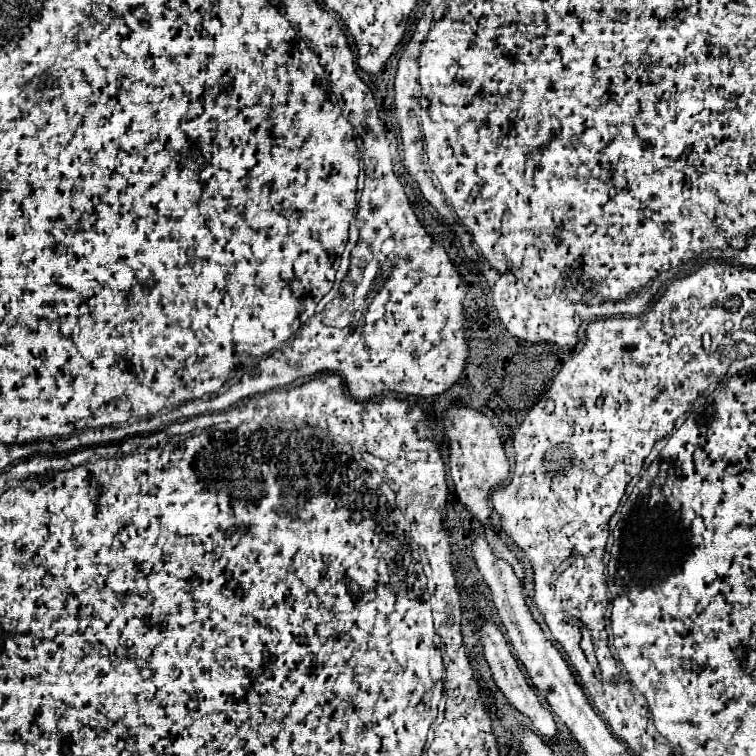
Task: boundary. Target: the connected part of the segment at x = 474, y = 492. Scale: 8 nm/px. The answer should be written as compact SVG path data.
M450 407L442 421L446 427L446 437L450 439L450 477L454 481L456 495L458 495L460 503L466 505L466 509L474 515L474 519L478 519L484 525L484 535L486 535L486 541L488 541L492 553L498 559L504 559L508 565L512 565L516 577L520 579L520 583L524 583L524 577L526 577L524 565L518 561L518 557L502 541L502 537L494 531L494 525L490 523L490 513L492 513L490 493L494 487L498 487L506 481L508 471L510 471L510 463L504 453L504 445L500 441L498 431L494 429L492 421L486 415L482 415L480 411L474 411L470 407Z

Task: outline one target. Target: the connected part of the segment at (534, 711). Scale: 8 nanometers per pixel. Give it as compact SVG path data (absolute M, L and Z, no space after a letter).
M484 623L482 629L480 629L480 639L482 639L482 645L484 645L484 657L492 669L492 677L494 677L494 683L500 687L500 691L506 695L506 699L510 701L512 707L516 707L522 715L526 715L530 721L532 721L532 729L538 733L538 735L544 735L548 739L556 739L558 737L558 725L554 721L554 717L542 707L542 703L538 701L538 695L536 691L530 687L530 683L526 681L526 677L522 675L512 651L510 651L510 645L506 641L506 637L502 635L502 631L498 629L498 625L494 623Z

